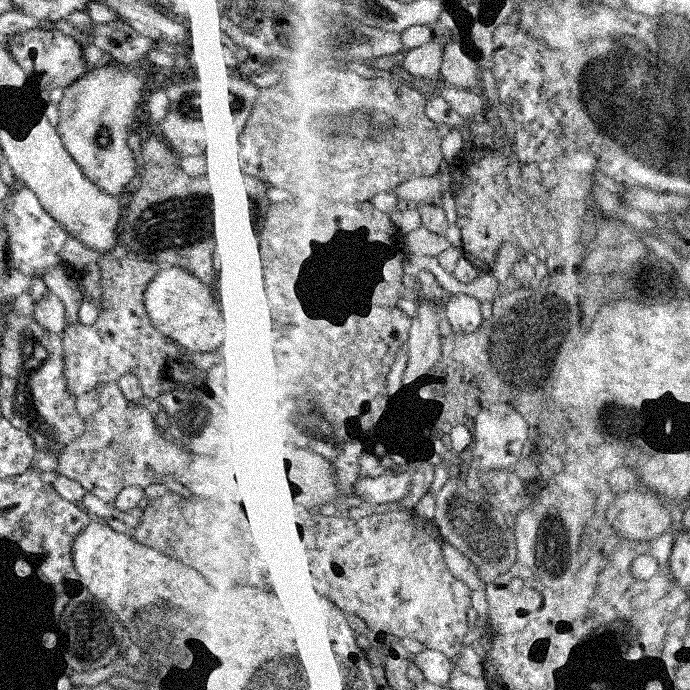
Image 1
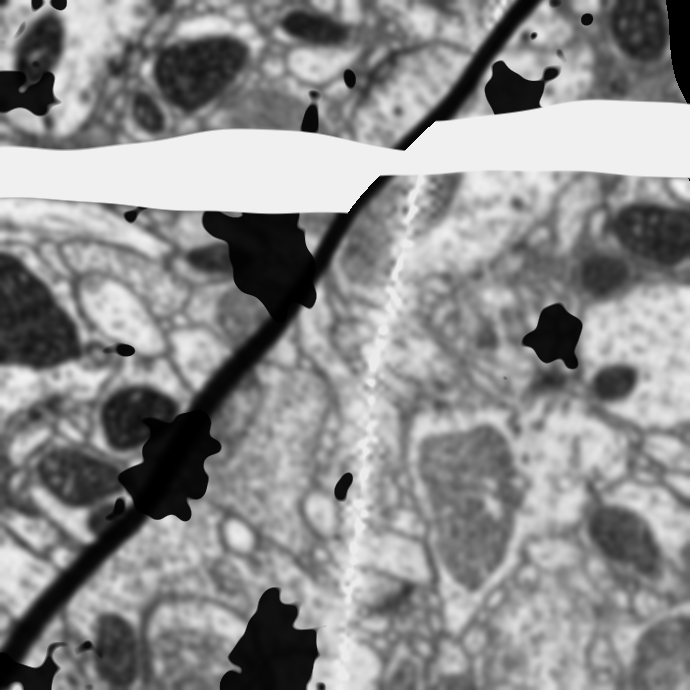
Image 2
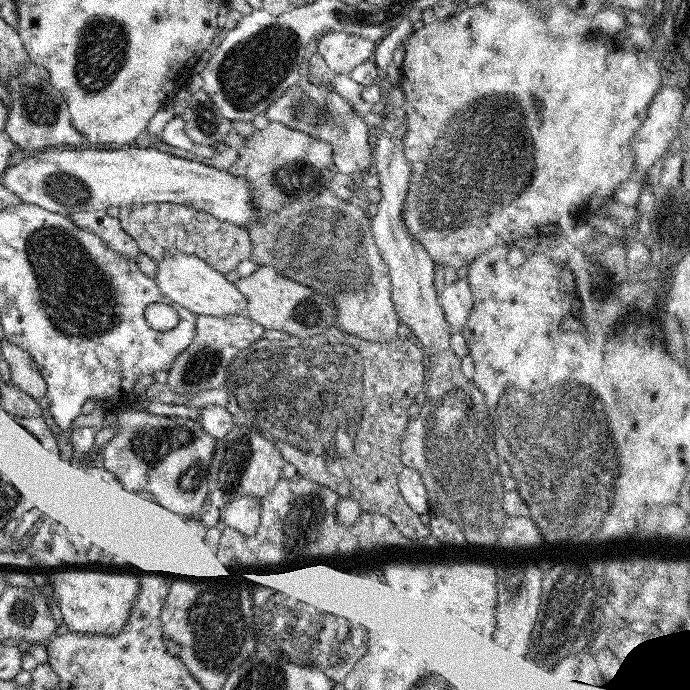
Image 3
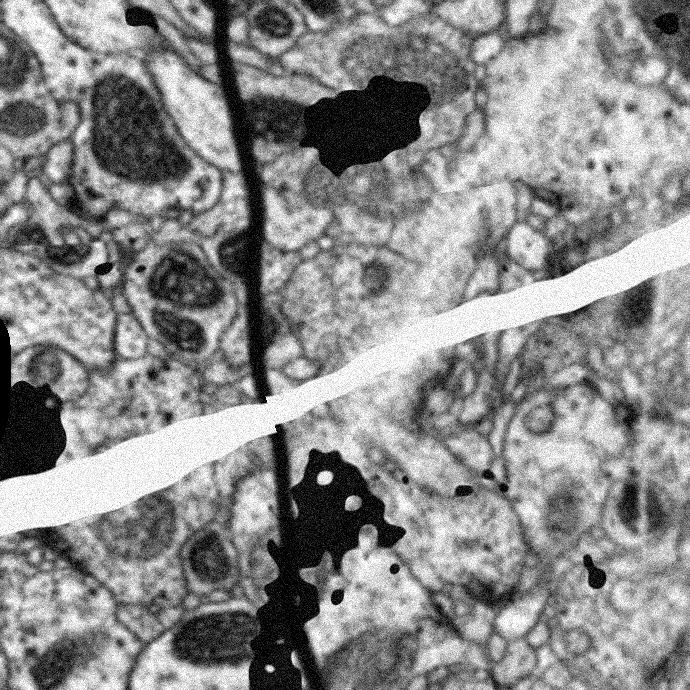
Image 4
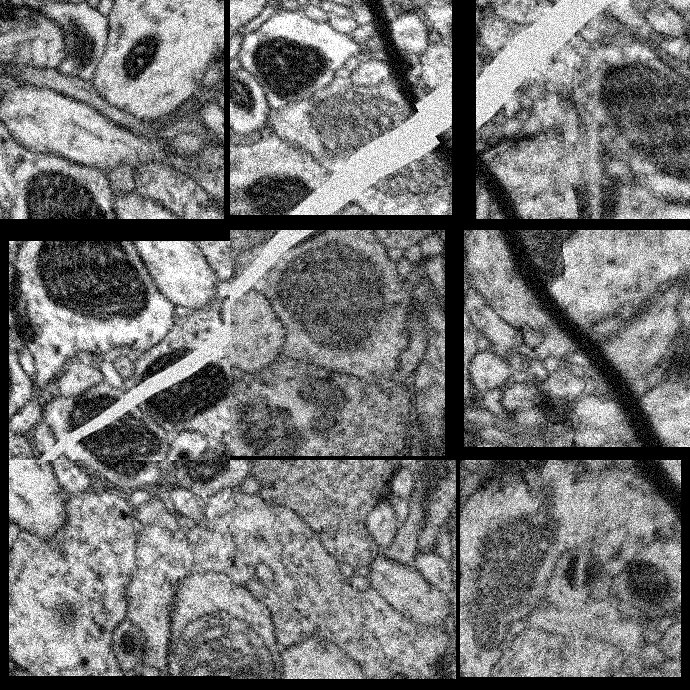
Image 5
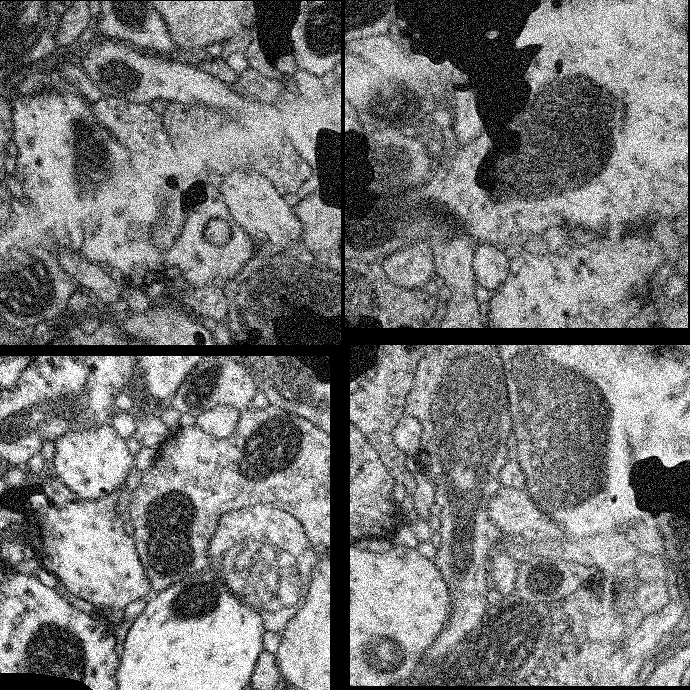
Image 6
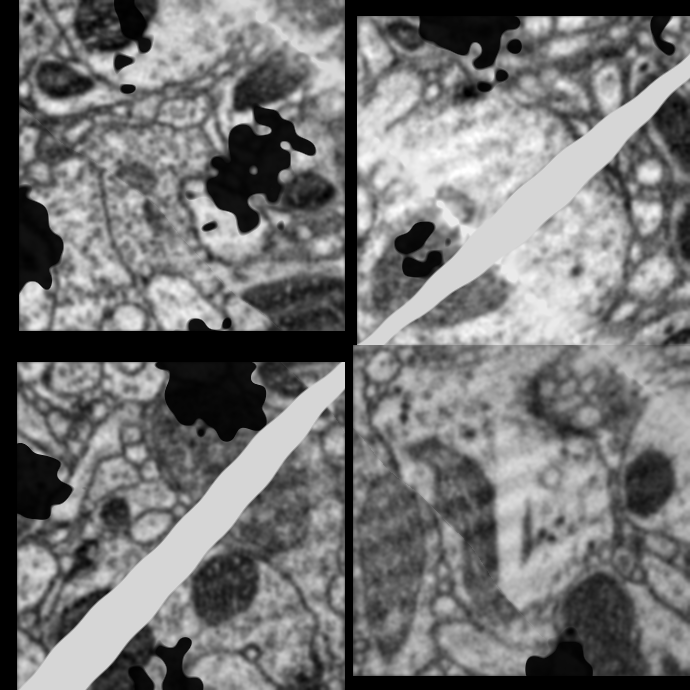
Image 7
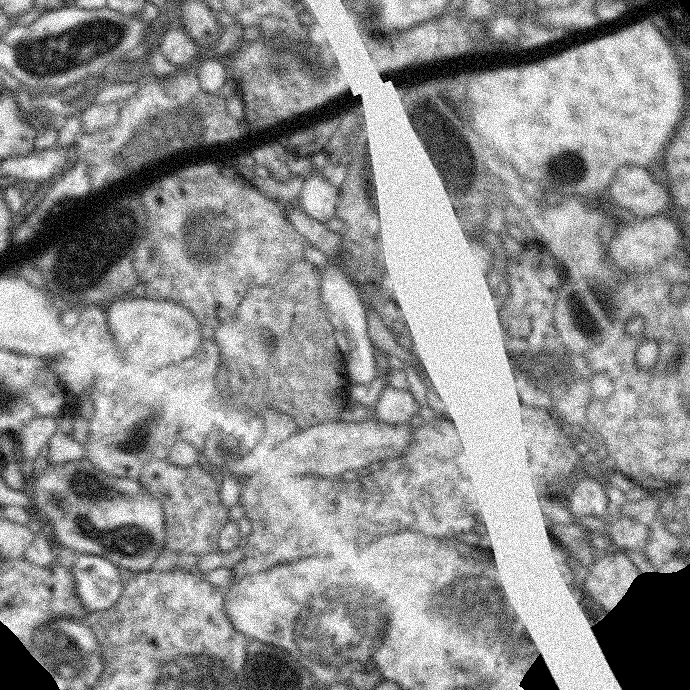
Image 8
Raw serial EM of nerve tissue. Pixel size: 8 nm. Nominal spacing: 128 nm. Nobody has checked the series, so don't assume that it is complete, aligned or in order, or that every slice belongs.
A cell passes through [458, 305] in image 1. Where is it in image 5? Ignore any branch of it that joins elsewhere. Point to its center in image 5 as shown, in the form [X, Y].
[488, 372]

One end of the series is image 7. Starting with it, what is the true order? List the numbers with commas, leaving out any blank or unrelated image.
7, 6, 3, 2, 5, 4, 8, 1

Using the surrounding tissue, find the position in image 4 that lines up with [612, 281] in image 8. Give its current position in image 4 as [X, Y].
[672, 499]

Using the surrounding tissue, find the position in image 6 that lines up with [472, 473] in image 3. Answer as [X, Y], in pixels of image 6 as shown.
[469, 429]

